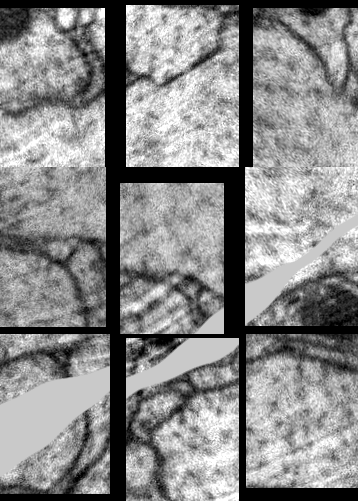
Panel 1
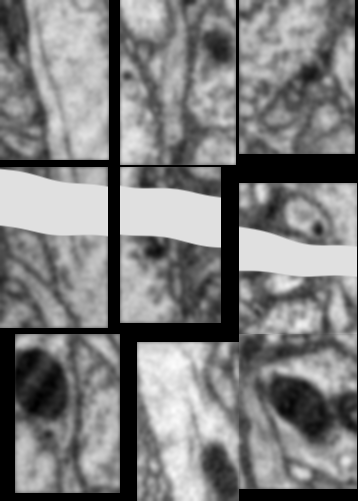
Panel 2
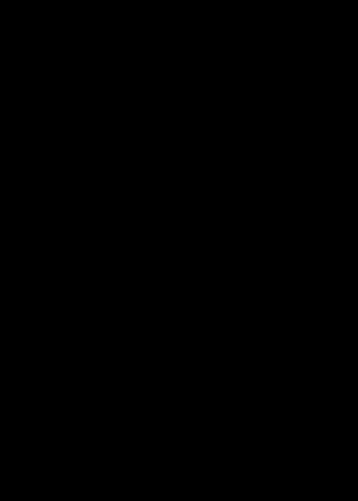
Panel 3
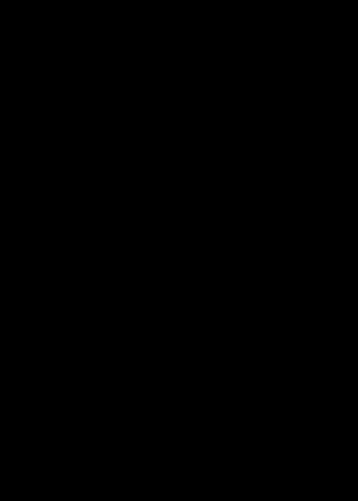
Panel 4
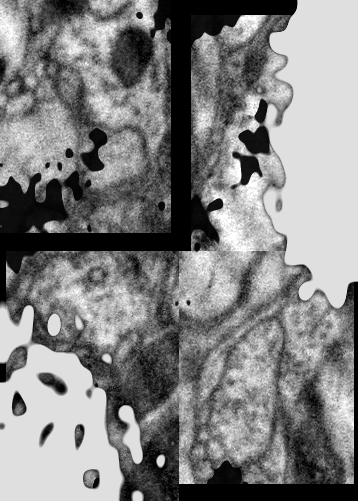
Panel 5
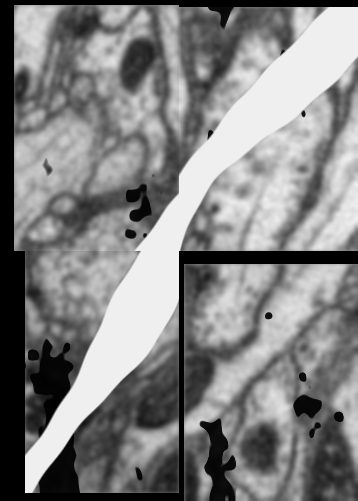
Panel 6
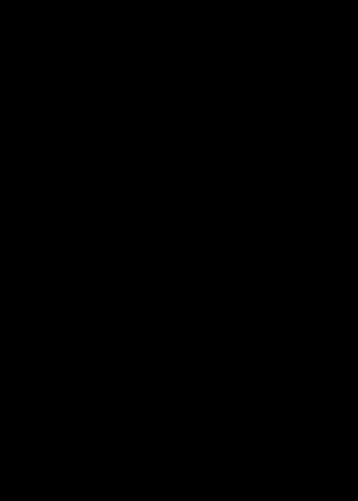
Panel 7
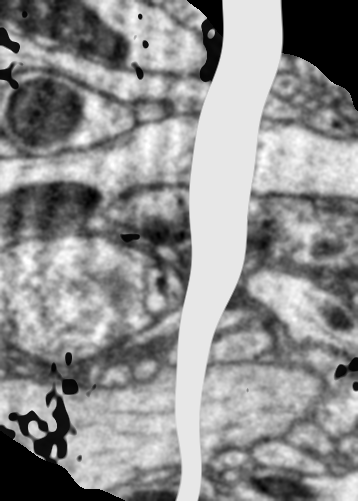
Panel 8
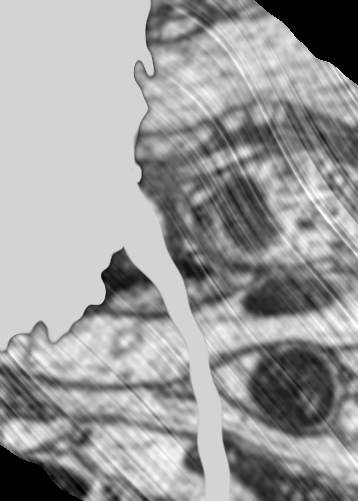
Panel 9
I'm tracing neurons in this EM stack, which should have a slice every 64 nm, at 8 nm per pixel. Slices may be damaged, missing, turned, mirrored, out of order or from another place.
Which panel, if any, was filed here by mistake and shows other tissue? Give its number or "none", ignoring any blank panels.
1

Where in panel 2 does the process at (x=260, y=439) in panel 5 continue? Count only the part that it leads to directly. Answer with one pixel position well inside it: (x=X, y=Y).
(x=109, y=441)

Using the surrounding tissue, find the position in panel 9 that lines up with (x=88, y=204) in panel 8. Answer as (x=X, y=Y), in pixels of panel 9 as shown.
(x=250, y=295)

